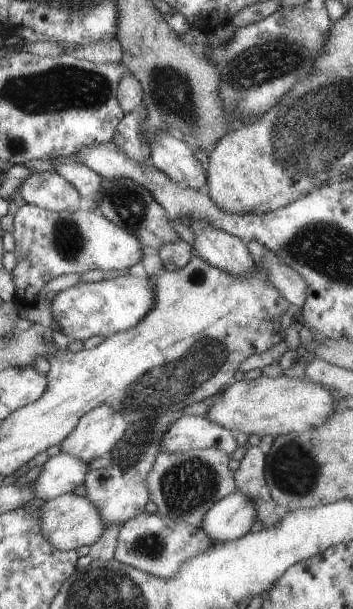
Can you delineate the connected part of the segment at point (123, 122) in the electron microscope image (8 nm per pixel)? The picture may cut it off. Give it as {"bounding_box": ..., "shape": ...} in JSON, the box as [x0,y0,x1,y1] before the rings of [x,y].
{"bounding_box":[110,105,151,166],"shape":[[[143,105],[138,106],[131,112],[120,113],[116,129],[110,140],[110,142],[125,153],[129,160],[141,166],[151,166],[148,157],[142,150],[137,128],[138,120],[145,116],[146,113],[147,111]]]}

